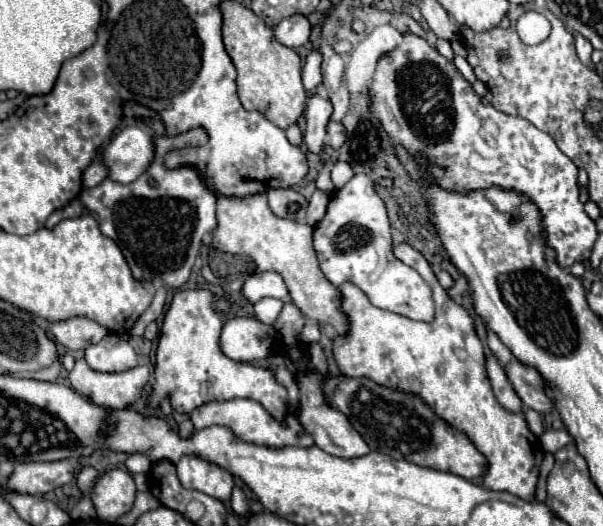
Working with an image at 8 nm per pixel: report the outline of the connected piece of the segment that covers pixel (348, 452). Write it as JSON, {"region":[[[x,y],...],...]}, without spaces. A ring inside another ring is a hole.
{"region":[[[318,343],[308,347],[308,357],[314,365],[314,373],[308,375],[300,375],[298,377],[298,387],[300,387],[300,411],[298,411],[298,421],[302,423],[302,427],[314,437],[316,447],[320,447],[322,451],[336,455],[336,457],[344,457],[344,459],[352,459],[352,457],[362,457],[366,453],[370,453],[368,445],[364,443],[364,439],[360,437],[360,433],[348,423],[346,415],[332,409],[326,401],[324,401],[324,393],[322,393],[322,377],[328,373],[326,367],[326,357],[324,351]]]}

